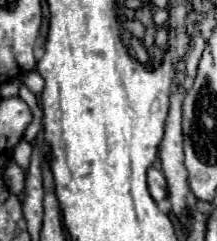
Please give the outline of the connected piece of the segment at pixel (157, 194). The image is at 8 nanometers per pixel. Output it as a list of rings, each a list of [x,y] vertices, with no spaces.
[[[149,168],[149,170],[147,170],[147,184],[149,184],[151,198],[153,198],[155,202],[167,200],[169,190],[167,190],[167,180],[165,180],[165,176],[163,176],[161,170],[157,170],[157,168]]]

